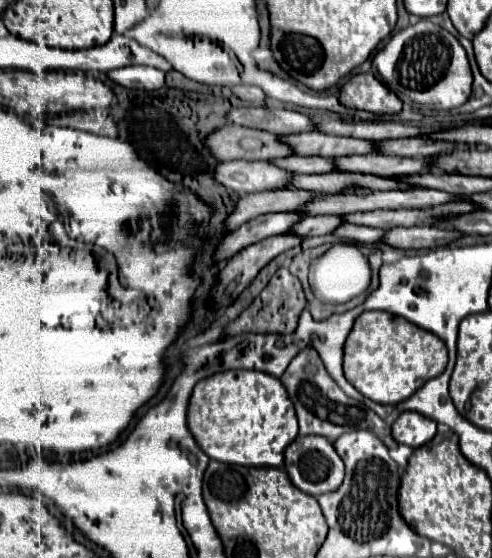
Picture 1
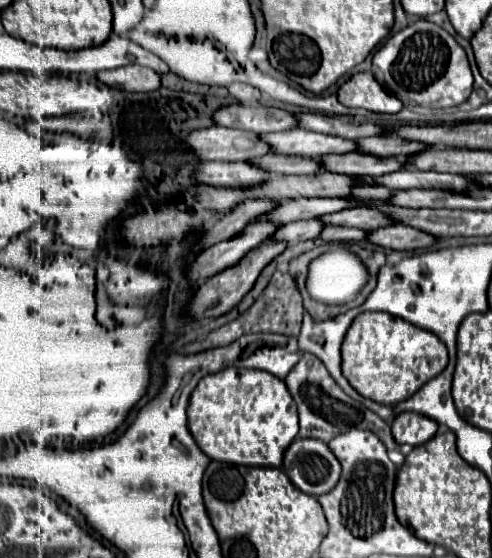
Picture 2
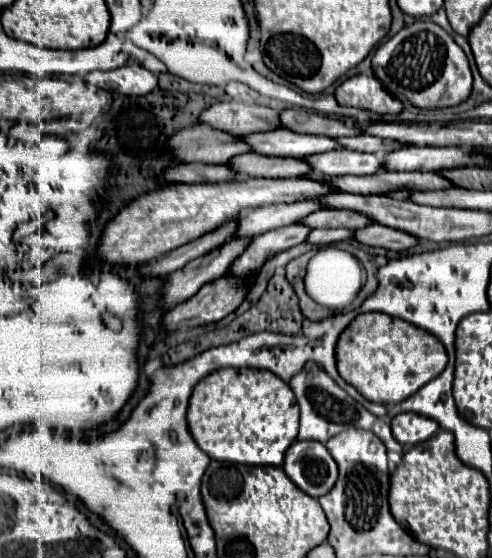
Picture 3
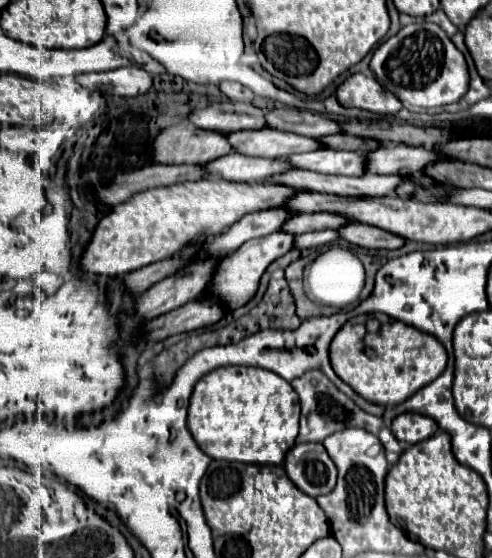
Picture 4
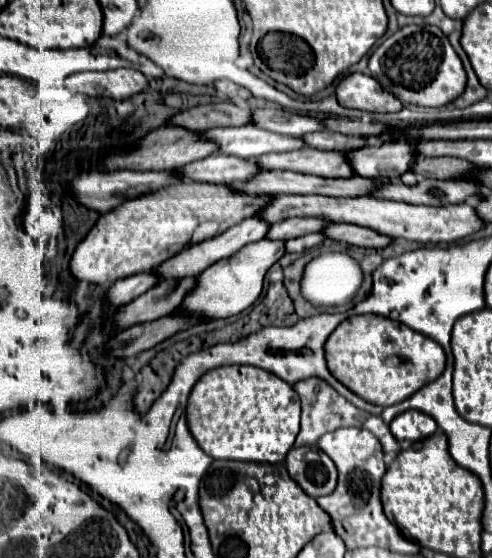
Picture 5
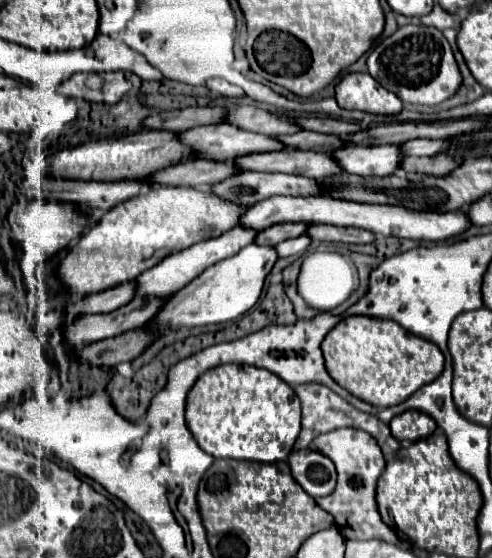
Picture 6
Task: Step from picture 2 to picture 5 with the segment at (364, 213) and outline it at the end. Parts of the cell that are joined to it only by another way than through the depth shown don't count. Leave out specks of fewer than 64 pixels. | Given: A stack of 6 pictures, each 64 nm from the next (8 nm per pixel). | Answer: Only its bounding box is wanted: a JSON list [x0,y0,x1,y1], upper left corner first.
[268,216,330,240]

